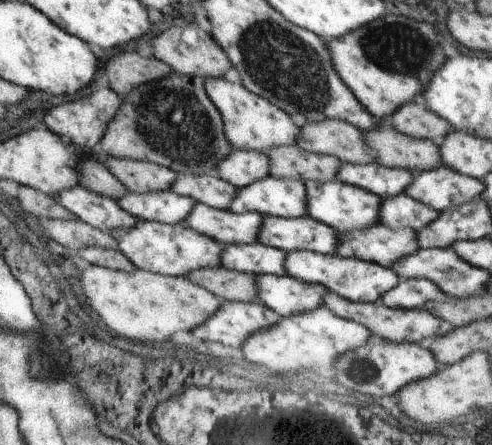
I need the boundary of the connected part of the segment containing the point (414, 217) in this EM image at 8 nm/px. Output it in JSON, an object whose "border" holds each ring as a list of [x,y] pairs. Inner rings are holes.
{"border":[[[400,194],[394,198],[382,199],[380,204],[380,224],[392,227],[392,230],[409,228],[415,231],[436,222],[440,211],[428,208],[411,195]]]}

